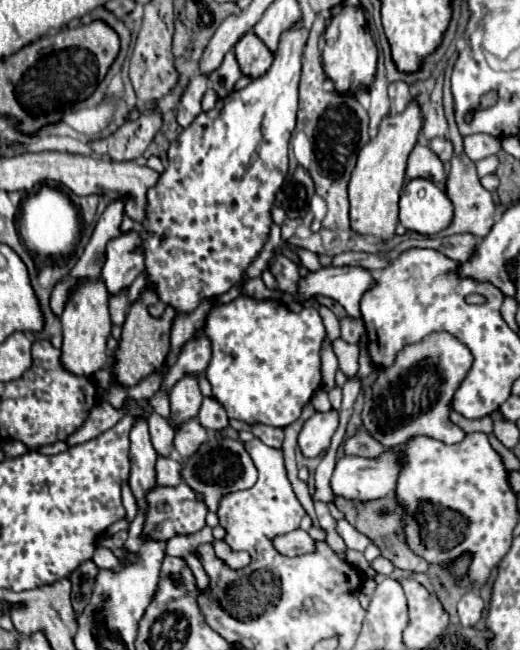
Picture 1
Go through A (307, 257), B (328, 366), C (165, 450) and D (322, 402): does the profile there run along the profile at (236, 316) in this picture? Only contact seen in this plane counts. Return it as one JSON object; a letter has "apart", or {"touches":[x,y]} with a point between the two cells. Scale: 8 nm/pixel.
{"A":"apart","B":{"touches":[320,360]},"C":"apart","D":{"touches":[313,393]}}

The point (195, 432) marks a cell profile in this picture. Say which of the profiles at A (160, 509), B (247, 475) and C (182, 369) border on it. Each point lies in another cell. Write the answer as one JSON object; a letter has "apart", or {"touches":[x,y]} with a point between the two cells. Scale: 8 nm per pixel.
{"A":"apart","B":{"touches":[198,449]},"C":"apart"}

